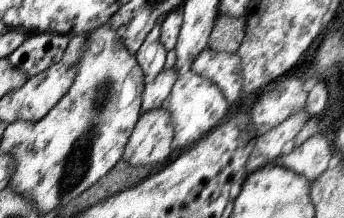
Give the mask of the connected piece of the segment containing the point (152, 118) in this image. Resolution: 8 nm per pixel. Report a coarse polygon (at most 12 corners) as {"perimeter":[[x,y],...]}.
{"perimeter":[[165,107],[141,114],[123,160],[164,164],[174,126]]}

